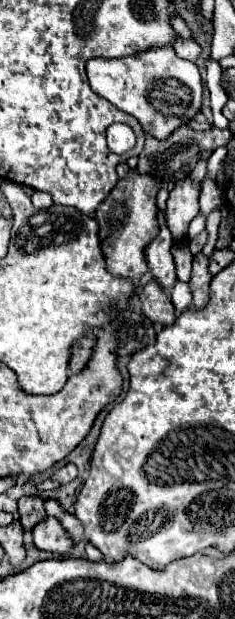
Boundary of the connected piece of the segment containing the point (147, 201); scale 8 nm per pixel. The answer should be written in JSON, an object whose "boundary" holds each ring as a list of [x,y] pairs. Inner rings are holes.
{"boundary":[[[130,171],[126,179],[120,179],[114,191],[106,197],[102,207],[96,211],[96,221],[100,225],[100,241],[102,241],[102,251],[106,257],[108,271],[116,277],[128,277],[136,283],[140,283],[140,275],[148,271],[146,261],[144,261],[144,247],[158,235],[158,223],[156,223],[156,193],[160,189],[160,181],[152,179],[150,175],[138,175],[136,171]]]}

